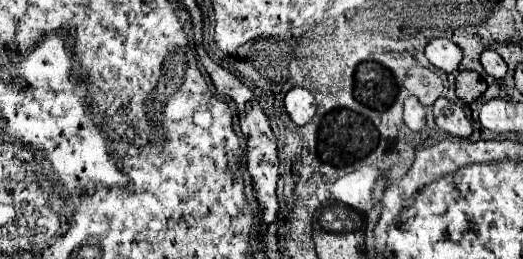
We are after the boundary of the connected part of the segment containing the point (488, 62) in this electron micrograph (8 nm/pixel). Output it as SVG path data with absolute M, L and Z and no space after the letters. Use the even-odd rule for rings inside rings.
M483 51L483 55L481 55L481 65L483 65L483 69L485 69L491 77L495 77L495 79L503 79L505 73L507 73L505 61L503 61L503 59L499 57L499 53L495 53L495 51Z

